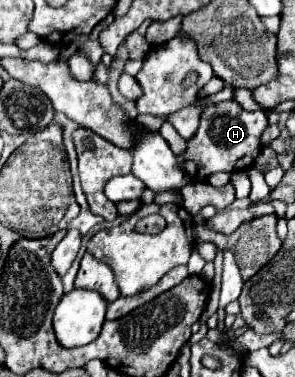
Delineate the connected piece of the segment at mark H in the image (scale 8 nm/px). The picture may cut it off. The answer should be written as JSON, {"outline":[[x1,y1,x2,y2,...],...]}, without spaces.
{"outline":[[233,102,207,106,205,112,201,114,199,130,195,132,193,138,187,140,187,150,181,156,177,156,177,162,193,180,205,180,209,178,209,174,215,172,247,170,253,164,253,152,257,158,261,150,261,134,265,128,267,128,265,110,247,112]]}

